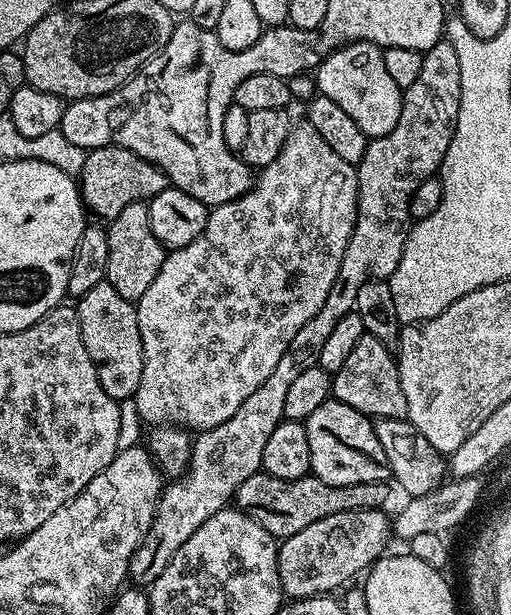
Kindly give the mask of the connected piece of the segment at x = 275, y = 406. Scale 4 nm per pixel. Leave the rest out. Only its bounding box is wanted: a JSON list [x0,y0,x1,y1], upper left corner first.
[127,41,461,585]

